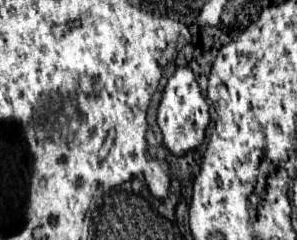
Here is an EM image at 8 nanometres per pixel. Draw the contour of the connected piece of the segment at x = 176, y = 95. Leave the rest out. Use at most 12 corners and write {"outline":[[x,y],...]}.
{"outline":[[192,69],[168,79],[156,123],[174,157],[202,145],[210,113]]}

